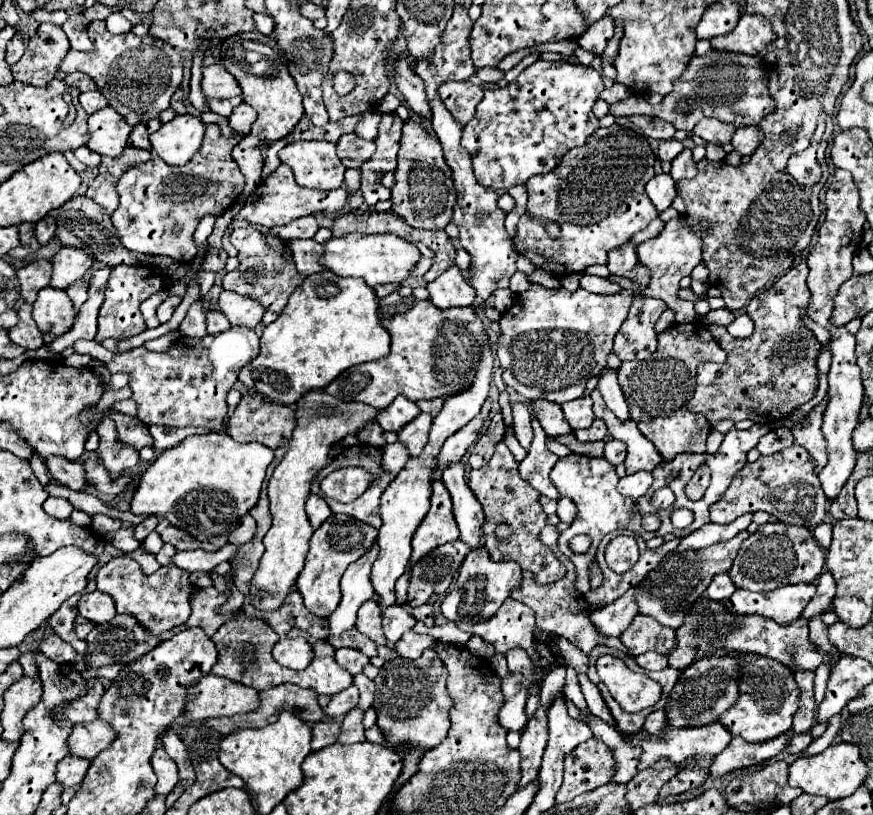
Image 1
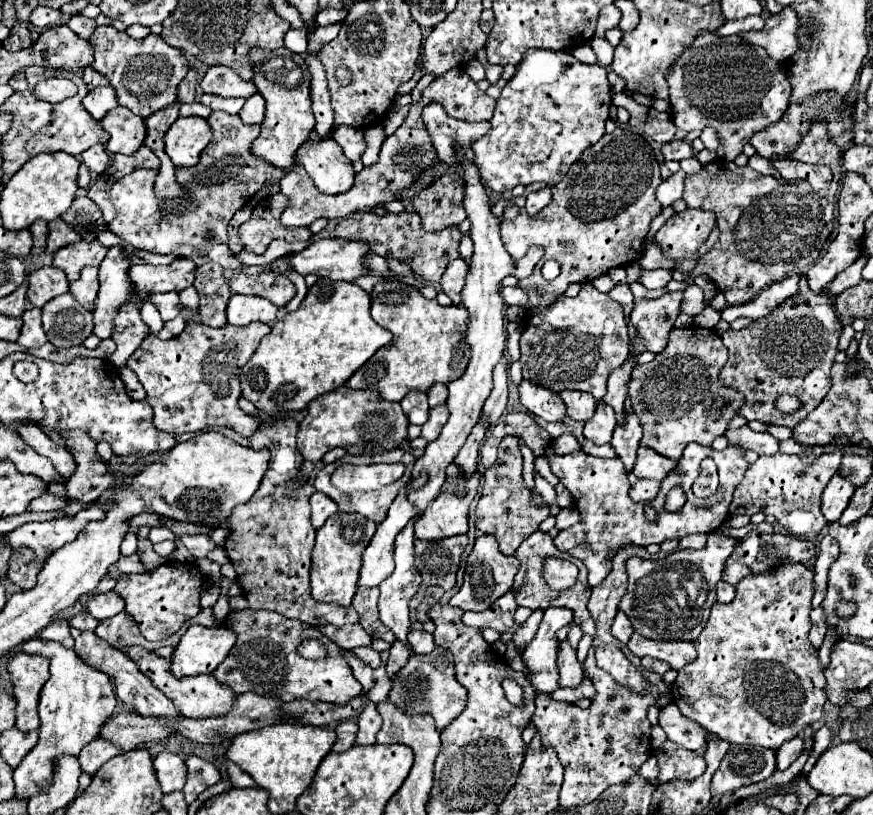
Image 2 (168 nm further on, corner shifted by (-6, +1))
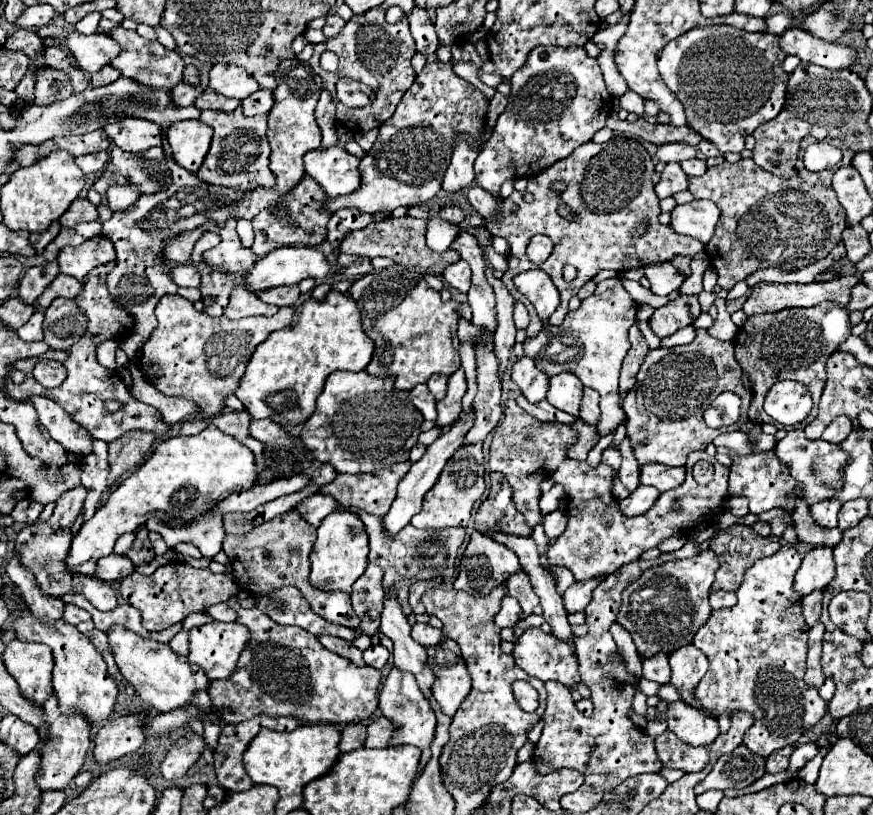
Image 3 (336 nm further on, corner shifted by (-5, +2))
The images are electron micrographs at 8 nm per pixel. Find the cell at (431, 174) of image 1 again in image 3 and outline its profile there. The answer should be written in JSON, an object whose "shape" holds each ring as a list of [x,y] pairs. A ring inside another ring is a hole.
{"shape":[[[454,205],[440,207],[438,215],[440,215],[440,219],[444,219],[448,223],[454,223],[454,225],[458,225],[458,223],[462,223],[466,219],[466,213],[460,207],[454,207]]]}

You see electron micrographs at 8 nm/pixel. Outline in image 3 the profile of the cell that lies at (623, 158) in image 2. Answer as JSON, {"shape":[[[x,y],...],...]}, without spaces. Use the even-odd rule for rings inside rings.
{"shape":[[[614,135],[608,143],[584,143],[582,147],[578,147],[578,151],[574,151],[574,155],[554,163],[554,167],[546,169],[542,175],[534,175],[534,179],[528,179],[528,191],[534,197],[532,203],[526,203],[522,193],[518,191],[514,191],[508,199],[500,199],[490,195],[488,191],[482,191],[482,187],[478,185],[468,189],[468,203],[486,219],[486,229],[492,235],[500,235],[510,243],[508,271],[504,273],[502,283],[508,287],[510,295],[522,301],[528,309],[528,337],[534,337],[542,329],[544,321],[538,317],[532,303],[526,303],[522,293],[516,289],[512,281],[516,275],[528,269],[542,269],[550,275],[552,283],[560,291],[560,305],[546,323],[558,325],[568,313],[568,299],[576,295],[578,289],[598,271],[614,269],[618,273],[624,273],[628,269],[670,261],[674,255],[694,257],[704,249],[702,243],[690,237],[684,237],[684,249],[676,249],[680,245],[680,235],[674,233],[670,227],[662,227],[662,223],[658,221],[660,199],[654,193],[652,175],[654,161],[644,149],[644,145],[636,139]],[[558,181],[566,185],[566,189],[560,193],[552,191],[552,185]],[[560,203],[566,203],[572,209],[572,213],[576,215],[574,221],[568,221],[558,215]],[[512,205],[520,207],[516,215],[512,213]],[[640,223],[646,223],[646,231],[636,237],[636,227]],[[536,233],[548,235],[554,243],[552,255],[542,265],[530,263],[524,253],[530,237]],[[564,265],[574,265],[578,271],[572,283],[566,283],[562,277]]]}

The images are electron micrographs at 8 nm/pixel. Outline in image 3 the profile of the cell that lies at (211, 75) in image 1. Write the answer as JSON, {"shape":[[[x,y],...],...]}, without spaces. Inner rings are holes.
{"shape":[[[214,65],[210,69],[210,87],[216,93],[234,99],[246,99],[260,89],[258,83],[246,75],[246,71],[234,65]]]}

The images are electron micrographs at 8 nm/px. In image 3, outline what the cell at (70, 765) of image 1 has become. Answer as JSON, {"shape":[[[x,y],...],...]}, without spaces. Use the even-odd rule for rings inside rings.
{"shape":[[[136,711],[108,721],[94,739],[94,761],[98,765],[106,765],[132,751],[138,751],[140,745],[144,745],[144,735],[140,729],[144,717],[144,711]]]}

